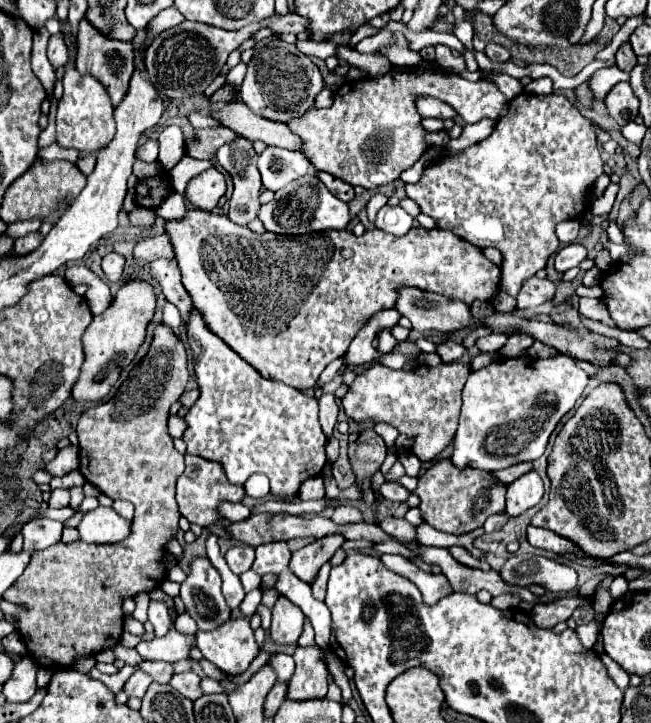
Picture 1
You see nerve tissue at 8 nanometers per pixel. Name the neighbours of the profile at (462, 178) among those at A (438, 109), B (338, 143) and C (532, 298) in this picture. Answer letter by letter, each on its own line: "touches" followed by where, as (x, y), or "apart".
A: apart
B: touches (505, 113)
C: touches (522, 284)

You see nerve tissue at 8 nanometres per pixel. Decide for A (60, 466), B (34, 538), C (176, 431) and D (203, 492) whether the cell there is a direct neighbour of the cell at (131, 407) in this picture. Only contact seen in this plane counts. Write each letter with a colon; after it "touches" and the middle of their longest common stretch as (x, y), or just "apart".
A: touches (78, 457)
B: touches (46, 547)
C: touches (167, 429)
D: touches (175, 486)

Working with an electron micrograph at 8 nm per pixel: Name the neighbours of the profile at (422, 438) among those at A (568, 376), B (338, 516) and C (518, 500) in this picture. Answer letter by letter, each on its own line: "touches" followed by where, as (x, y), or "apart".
A: touches (461, 405)
B: apart
C: apart

